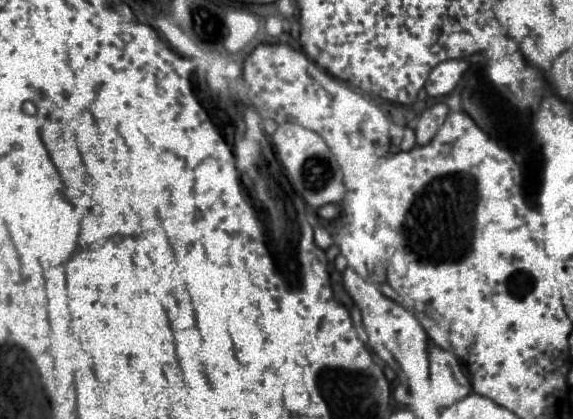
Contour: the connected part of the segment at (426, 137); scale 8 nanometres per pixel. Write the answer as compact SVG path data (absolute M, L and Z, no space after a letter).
M438 102L438 104L434 104L434 106L430 106L430 108L426 108L422 112L422 116L420 116L418 124L416 124L416 142L420 146L428 144L434 138L440 124L444 124L448 112L450 112L450 108L444 102Z

